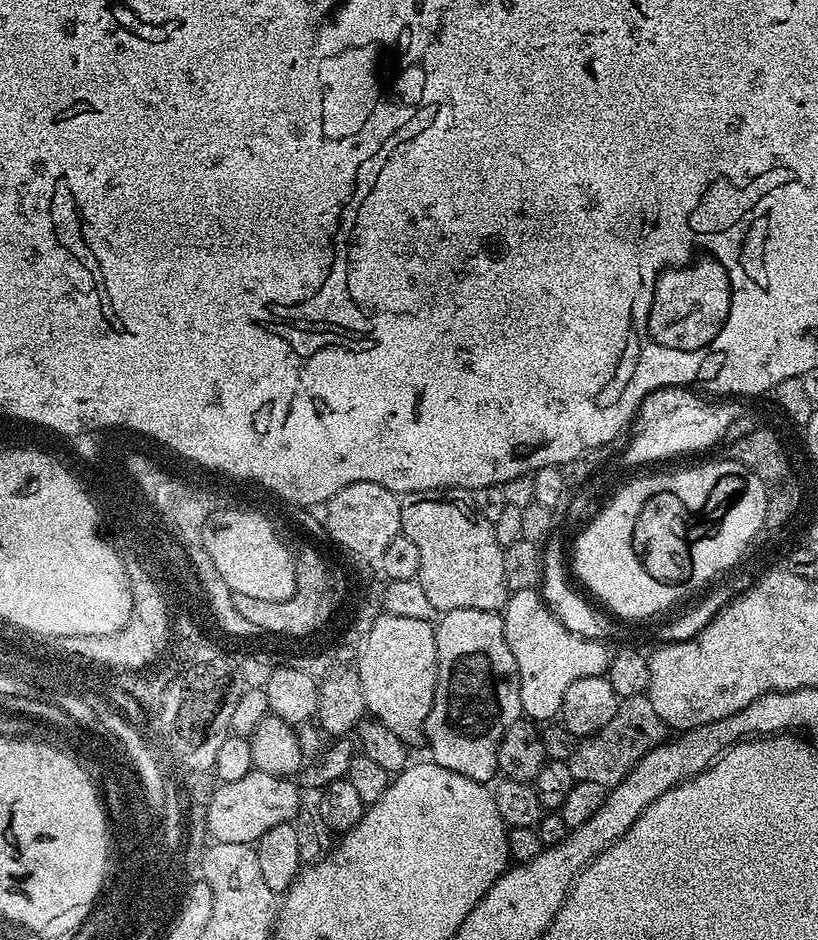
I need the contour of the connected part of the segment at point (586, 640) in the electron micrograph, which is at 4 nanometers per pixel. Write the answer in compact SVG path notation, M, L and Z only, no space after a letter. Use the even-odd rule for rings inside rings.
M536 588L511 593L502 609L506 646L518 662L520 711L533 722L552 722L559 717L566 689L578 678L602 676L608 671L610 648L599 639L572 633L548 608Z

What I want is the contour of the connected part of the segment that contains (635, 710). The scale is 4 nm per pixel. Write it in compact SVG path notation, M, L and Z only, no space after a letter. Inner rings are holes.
M647 695L626 696L616 705L616 713L602 730L598 730L593 736L583 737L572 751L572 757L568 761L570 774L574 774L576 781L598 782L605 790L612 788L634 765L648 753L651 748L657 748L665 740L669 739L670 729L668 725L658 718L654 706L648 701Z

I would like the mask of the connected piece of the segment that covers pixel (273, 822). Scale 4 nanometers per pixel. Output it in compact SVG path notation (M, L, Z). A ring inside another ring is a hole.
M255 770L246 774L246 778L238 778L238 782L230 782L224 785L224 790L220 792L220 822L214 822L217 835L220 839L216 842L238 842L239 844L255 845L256 841L270 830L270 826L278 826L292 822L301 810L302 800L300 800L301 785L295 779L286 776L275 776L265 772Z

